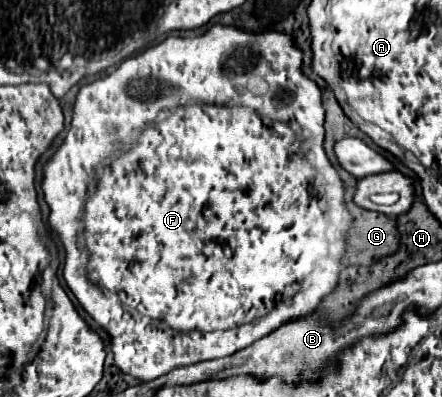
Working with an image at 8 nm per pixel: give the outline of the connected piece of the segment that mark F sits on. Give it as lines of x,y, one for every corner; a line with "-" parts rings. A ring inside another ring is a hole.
213,24
201,36
193,38
169,36
159,44
147,46
145,50
141,50
141,54
124,60
115,72
107,74
105,78
83,84
77,92
77,102
73,106
69,132
63,144
53,152
53,156
43,166
41,190
51,210
49,226
57,232
65,248
64,279
75,298
79,300
81,308
109,334
111,338
109,348
113,352
115,366
123,374
129,374
133,378
159,378
179,366
189,366
195,362
233,354
235,350
241,350
243,346
249,346
251,342
271,334
289,320
297,320
311,314
315,306
319,306
321,300
333,292
338,284
342,270
341,259
344,255
339,251
347,246
347,236
349,230
353,228
353,216
345,202
343,180
339,178
339,172
329,162
323,148
325,106
323,102
319,102
319,98
259,98
259,110
255,110
255,106
247,106
247,102
231,98
231,94
249,94
247,80
253,76
259,76
269,84
267,94
321,94
321,88
303,74
303,50
297,48
293,36
277,30
265,30
255,34
235,24
-
143,116
147,118
147,126
137,130
139,134
135,146
129,150
121,150
119,156
113,158
109,166
103,166
113,152
113,144
123,144
133,140
133,130
135,130
133,126
139,120
143,120
-
291,122
307,122
307,126
291,126

